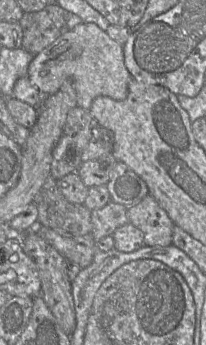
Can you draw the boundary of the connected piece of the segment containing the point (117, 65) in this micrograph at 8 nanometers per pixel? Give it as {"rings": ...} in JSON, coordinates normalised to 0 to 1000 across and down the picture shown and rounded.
{"rings":[[[417,64],[379,70],[364,78],[354,78],[350,84],[325,87],[291,107],[282,107],[243,133],[218,139],[189,157],[170,159],[160,165],[150,183],[141,186],[126,223],[136,223],[150,243],[160,249],[170,249],[199,267],[199,272],[209,278],[272,270],[320,232],[345,232],[350,243],[359,249],[364,267],[369,267],[374,310],[388,310],[413,319],[432,319],[451,290],[481,278],[529,281],[529,284],[568,290],[568,293],[592,293],[592,290],[612,287],[612,281],[621,275],[621,246],[626,246],[631,235],[646,229],[636,214],[617,203],[607,183],[602,183],[602,154],[597,154],[592,130],[583,130],[578,125],[568,125],[563,119],[539,113],[524,104],[524,99],[505,87],[481,81],[466,70],[417,67]]]}

